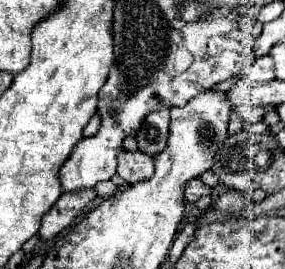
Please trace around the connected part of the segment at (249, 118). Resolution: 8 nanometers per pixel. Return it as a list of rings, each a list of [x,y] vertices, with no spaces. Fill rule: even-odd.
[[[239,106],[237,112],[243,120],[243,124],[255,124],[255,122],[261,122],[263,120],[263,114],[269,106],[261,106],[261,108],[247,108],[247,106]]]

